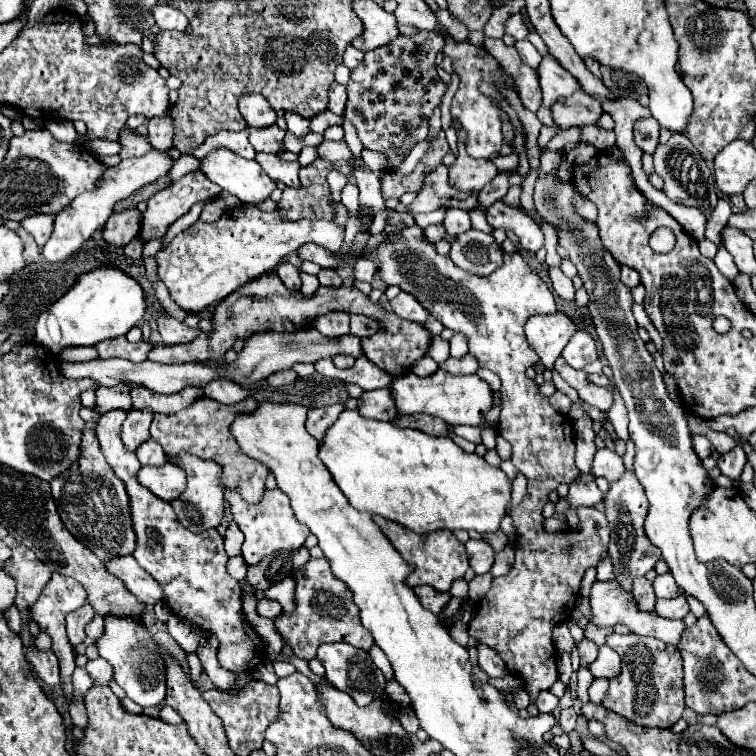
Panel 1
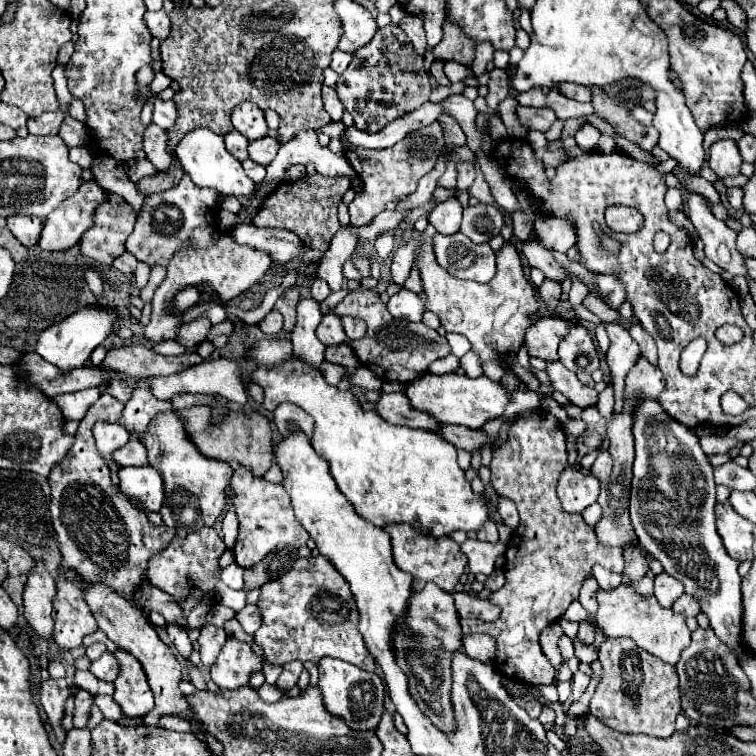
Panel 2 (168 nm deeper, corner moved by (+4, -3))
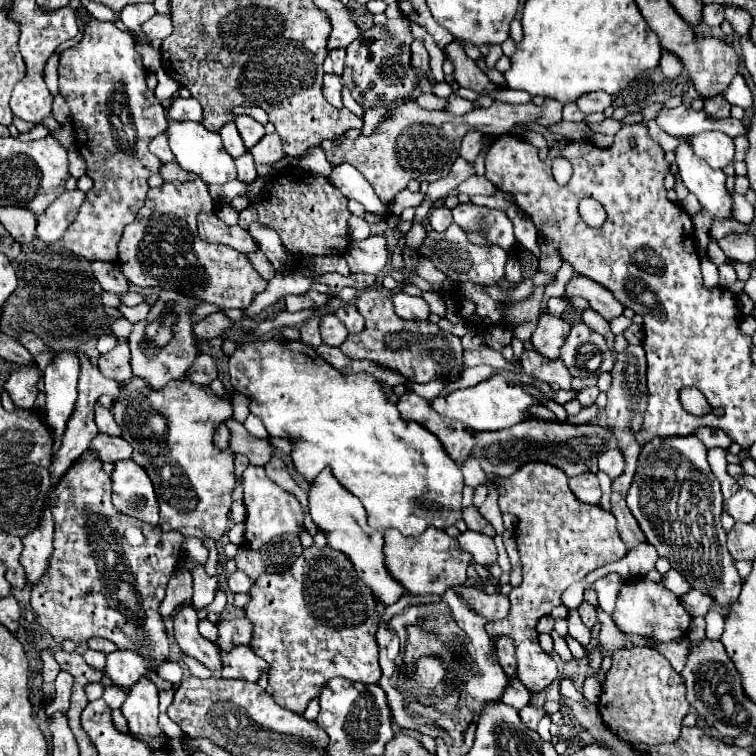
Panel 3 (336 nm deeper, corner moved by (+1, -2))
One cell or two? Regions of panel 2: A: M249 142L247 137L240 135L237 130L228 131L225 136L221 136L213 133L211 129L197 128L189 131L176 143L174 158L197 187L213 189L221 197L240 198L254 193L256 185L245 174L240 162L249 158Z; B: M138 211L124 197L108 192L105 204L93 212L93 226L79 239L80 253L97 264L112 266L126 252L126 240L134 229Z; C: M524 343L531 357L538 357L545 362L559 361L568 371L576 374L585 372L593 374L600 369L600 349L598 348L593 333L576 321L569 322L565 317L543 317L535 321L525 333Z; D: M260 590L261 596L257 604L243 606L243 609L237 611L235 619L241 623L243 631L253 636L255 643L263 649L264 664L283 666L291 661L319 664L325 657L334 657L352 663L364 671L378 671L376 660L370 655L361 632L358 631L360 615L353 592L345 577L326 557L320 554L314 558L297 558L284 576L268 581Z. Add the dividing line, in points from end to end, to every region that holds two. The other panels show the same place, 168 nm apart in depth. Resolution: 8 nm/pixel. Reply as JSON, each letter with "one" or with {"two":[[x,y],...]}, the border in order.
{"A":{"two":[[224,136],[224,145],[239,162]]},"B":"one","C":{"two":[[570,323],[568,332],[557,347],[558,360]]},"D":{"two":[[256,605],[260,615],[260,624],[251,635]]}}

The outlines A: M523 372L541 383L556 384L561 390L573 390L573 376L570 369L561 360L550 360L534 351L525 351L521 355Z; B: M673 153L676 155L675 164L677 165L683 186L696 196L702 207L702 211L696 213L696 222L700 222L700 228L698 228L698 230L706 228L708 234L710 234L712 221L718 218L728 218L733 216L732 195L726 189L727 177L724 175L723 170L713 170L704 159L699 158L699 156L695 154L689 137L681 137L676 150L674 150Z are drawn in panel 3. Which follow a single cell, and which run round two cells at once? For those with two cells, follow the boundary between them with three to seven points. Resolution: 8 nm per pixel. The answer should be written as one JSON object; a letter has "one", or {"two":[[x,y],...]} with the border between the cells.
{"A":"one","B":"one"}

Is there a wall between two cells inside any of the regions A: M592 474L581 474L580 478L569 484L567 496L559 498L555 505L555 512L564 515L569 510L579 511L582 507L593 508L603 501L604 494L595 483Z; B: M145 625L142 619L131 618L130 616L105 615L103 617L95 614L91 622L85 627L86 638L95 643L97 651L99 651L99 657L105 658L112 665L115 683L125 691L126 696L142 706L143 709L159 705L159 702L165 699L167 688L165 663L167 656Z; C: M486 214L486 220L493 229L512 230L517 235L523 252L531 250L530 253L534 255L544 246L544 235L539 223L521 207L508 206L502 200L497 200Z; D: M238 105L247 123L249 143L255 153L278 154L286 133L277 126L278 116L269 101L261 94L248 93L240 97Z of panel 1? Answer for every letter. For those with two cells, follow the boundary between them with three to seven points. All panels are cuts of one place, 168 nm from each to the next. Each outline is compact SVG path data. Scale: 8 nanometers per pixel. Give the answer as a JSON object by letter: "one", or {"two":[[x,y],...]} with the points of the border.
{"A":"one","B":{"two":[[104,617],[103,631],[93,642]]},"C":"one","D":{"two":[[275,124],[272,123],[263,127],[248,127]]}}

